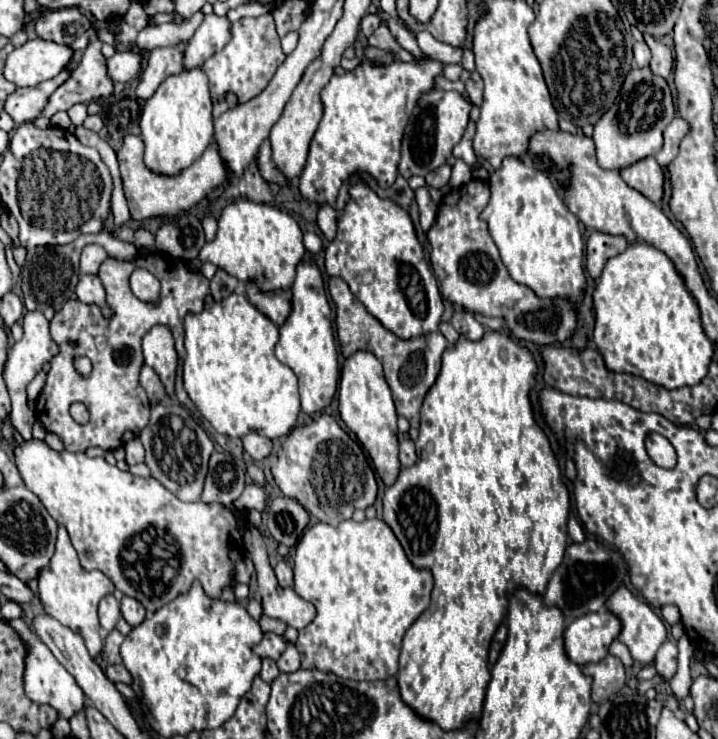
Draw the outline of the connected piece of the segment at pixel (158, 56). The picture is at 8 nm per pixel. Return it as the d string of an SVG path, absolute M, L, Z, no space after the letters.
M184 42L176 46L154 48L150 52L144 52L146 64L136 88L138 98L148 100L168 76L182 72L182 54L180 54L182 48L184 48Z

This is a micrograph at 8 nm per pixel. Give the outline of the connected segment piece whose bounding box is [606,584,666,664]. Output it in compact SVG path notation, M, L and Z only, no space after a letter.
M624 584L606 600L606 608L620 620L622 630L618 634L618 640L624 642L630 648L632 658L642 662L642 664L652 664L658 646L666 640L666 626L664 626L664 622L652 612L652 608L646 602L638 600Z

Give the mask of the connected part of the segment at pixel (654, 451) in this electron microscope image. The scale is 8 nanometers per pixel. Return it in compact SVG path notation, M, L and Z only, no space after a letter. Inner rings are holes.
M648 438L646 440L648 456L662 468L674 468L676 466L676 450L668 446L666 438Z

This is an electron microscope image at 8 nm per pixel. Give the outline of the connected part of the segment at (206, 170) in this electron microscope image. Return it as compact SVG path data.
M132 134L124 138L122 148L118 150L118 162L120 162L124 196L130 208L130 216L138 222L152 220L152 218L174 218L180 212L190 210L194 204L198 204L202 198L206 198L216 186L220 186L226 180L226 168L214 144L210 144L206 152L190 168L182 170L182 174L172 176L172 178L158 176L146 170L142 162L142 140Z

